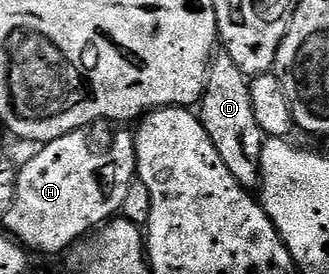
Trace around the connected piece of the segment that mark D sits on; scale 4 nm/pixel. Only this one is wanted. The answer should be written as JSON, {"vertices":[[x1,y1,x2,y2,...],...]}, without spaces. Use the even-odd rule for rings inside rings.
{"vertices":[[215,55,208,68,200,115,202,125,208,130,208,138,212,138,212,146,216,146,216,154,220,154,220,158,224,158,224,166,232,170,232,178,236,178,242,188,254,190,262,183,262,151,267,137,260,130,260,122,256,122,250,82,251,77,246,76,230,56]]}

